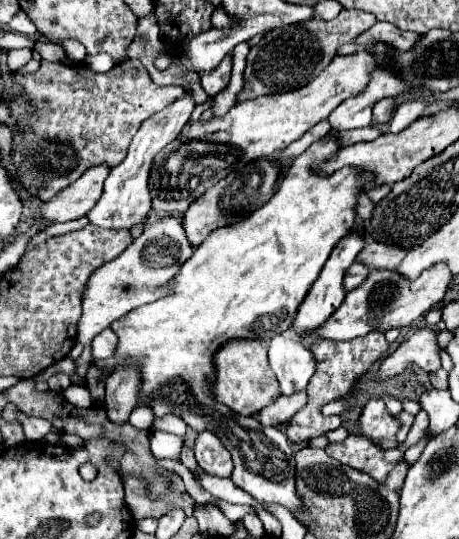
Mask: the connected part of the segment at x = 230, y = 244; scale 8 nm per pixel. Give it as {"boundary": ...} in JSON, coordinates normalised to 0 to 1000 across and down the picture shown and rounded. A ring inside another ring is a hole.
{"boundary":[[[725,260],[682,263],[656,289],[638,297],[621,330],[608,338],[603,356],[577,382],[560,386],[529,412],[512,412],[508,419],[468,427],[442,445],[438,456],[420,464],[420,475],[394,494],[390,508],[381,512],[381,523],[364,531],[368,542],[355,553],[338,557],[333,564],[307,568],[246,597],[242,612],[255,620],[251,657],[242,664],[203,668],[207,683],[224,690],[220,705],[229,705],[264,679],[294,679],[307,701],[307,753],[325,753],[338,776],[381,768],[399,776],[403,787],[416,790],[425,801],[460,798],[503,839],[503,891],[512,894],[512,902],[542,913],[556,928],[617,939],[634,954],[656,946],[660,931],[643,913],[643,853],[630,816],[612,798],[590,790],[577,794],[551,772],[521,772],[468,742],[468,653],[486,638],[516,627],[586,635],[595,623],[630,612],[651,564],[691,519],[721,464],[773,419],[769,386],[778,378],[778,356],[786,356],[813,327],[800,319],[782,323],[778,312],[743,312],[721,327],[686,319],[691,304],[712,301],[736,276],[736,267]]]}

